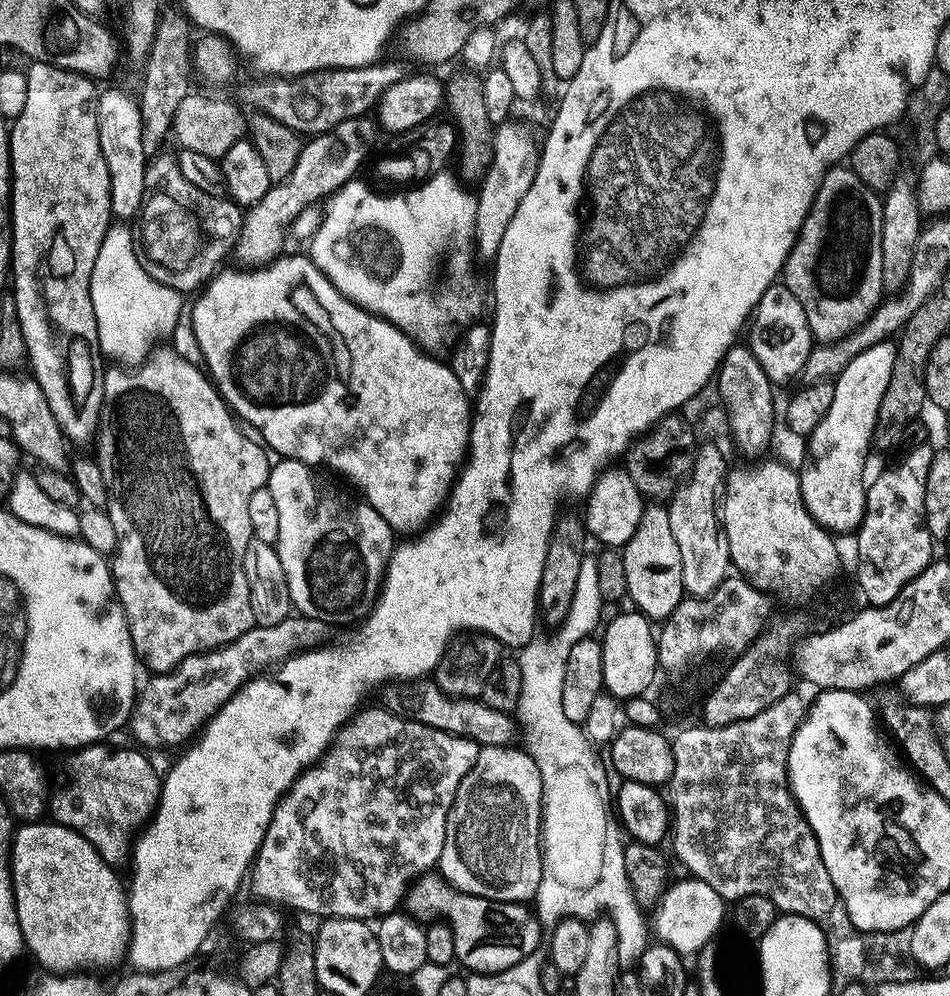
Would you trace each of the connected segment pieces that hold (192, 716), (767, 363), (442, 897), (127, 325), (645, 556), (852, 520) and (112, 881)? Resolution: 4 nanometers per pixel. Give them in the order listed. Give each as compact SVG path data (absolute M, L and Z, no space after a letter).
M293 614L278 622L278 626L254 626L228 644L197 650L169 672L149 675L149 680L145 684L143 681L139 689L130 717L133 738L141 740L145 749L156 743L183 745L199 733L241 684L279 665L289 656L319 647L329 639L328 632L330 626L326 621Z
M773 282L764 291L756 304L755 312L750 317L747 332L749 340L747 343L773 385L780 386L787 380L799 377L802 366L806 366L806 358L814 347L814 337L806 322L806 310L802 310L802 302L798 302L798 298L790 294L790 290L783 282Z
M435 871L425 872L412 881L406 893L406 912L420 922L429 921L432 912L434 917L444 919L453 932L455 963L469 968L467 971L472 974L489 976L506 970L526 958L535 957L536 947L542 944L542 925L527 903L502 902L457 892Z
M112 226L99 237L98 258L94 258L94 270L90 278L90 302L94 306L94 320L98 330L98 344L101 353L131 366L139 366L147 359L149 352L162 336L168 336L180 320L181 293L150 278L144 269L143 259L138 255L138 244L134 232L128 226Z
M656 502L645 507L642 522L638 522L634 538L624 544L622 555L628 587L626 596L636 603L633 604L635 611L641 612L653 622L667 620L686 596L682 582L682 553L678 551L678 542L674 542L667 507Z
M883 340L862 350L862 354L836 377L830 410L826 410L826 418L822 418L807 437L808 461L798 472L802 498L808 513L833 534L851 533L864 521L864 459L872 448L878 406L882 406L882 394L886 394L886 385L890 383L895 357L896 345L892 340Z
M24 822L19 825L21 827L13 835L10 840L10 867L12 870L12 893L14 894L14 902L16 903L16 917L18 918L18 926L20 933L24 935L24 947L38 963L42 964L44 969L52 974L70 974L75 970L86 970L90 964L110 964L120 956L123 957L128 948L128 942L132 932L132 922L128 918L128 901L126 899L126 888L116 877L117 869L106 863L98 854L98 850L94 850L94 846L90 846L90 842L86 842L86 838L82 838L73 828L67 828L55 822Z

